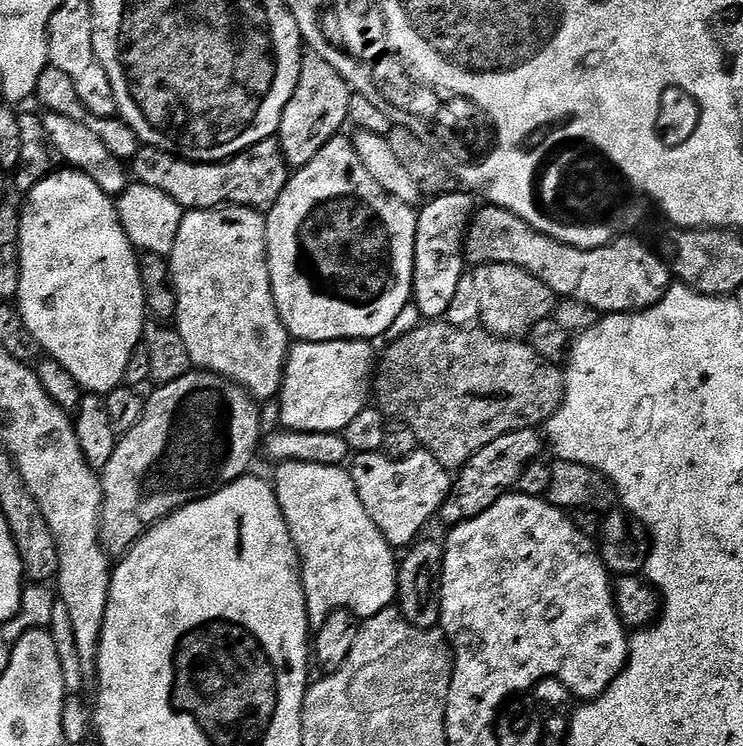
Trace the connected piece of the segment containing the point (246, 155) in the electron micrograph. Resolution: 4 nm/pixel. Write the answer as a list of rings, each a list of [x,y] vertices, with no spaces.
[[[276,138],[258,142],[247,152],[240,152],[228,160],[211,162],[182,160],[175,152],[142,146],[130,162],[130,172],[135,183],[154,186],[154,190],[170,194],[170,198],[185,210],[221,206],[268,210],[282,194],[290,175],[282,146]]]

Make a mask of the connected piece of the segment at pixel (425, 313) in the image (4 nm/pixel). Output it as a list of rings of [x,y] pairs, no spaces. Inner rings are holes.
[[[445,191],[428,205],[419,209],[416,217],[416,245],[414,246],[414,278],[412,300],[424,318],[444,318],[457,293],[458,282],[466,275],[464,258],[464,235],[472,223],[473,197],[467,191]],[[425,207],[425,208],[424,208]],[[424,208],[424,209],[423,209]]]

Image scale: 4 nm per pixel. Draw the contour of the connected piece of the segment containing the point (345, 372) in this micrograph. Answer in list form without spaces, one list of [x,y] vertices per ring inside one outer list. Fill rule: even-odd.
[[[331,340],[330,342],[293,343],[288,350],[288,360],[284,364],[284,377],[280,383],[280,420],[289,432],[339,432],[362,410],[369,407],[374,392],[373,345],[367,340]]]

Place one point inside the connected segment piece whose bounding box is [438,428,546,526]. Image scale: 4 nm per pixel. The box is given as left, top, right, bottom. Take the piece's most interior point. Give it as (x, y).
(494, 472)

